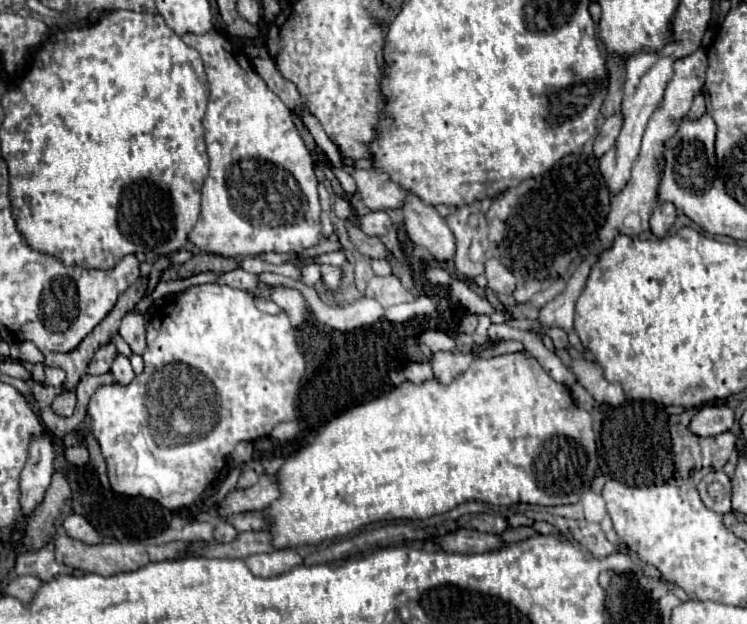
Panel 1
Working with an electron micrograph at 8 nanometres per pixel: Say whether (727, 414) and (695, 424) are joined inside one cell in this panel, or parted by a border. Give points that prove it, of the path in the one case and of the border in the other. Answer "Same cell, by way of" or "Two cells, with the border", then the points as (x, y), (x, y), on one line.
Same cell, by way of (725, 412)

